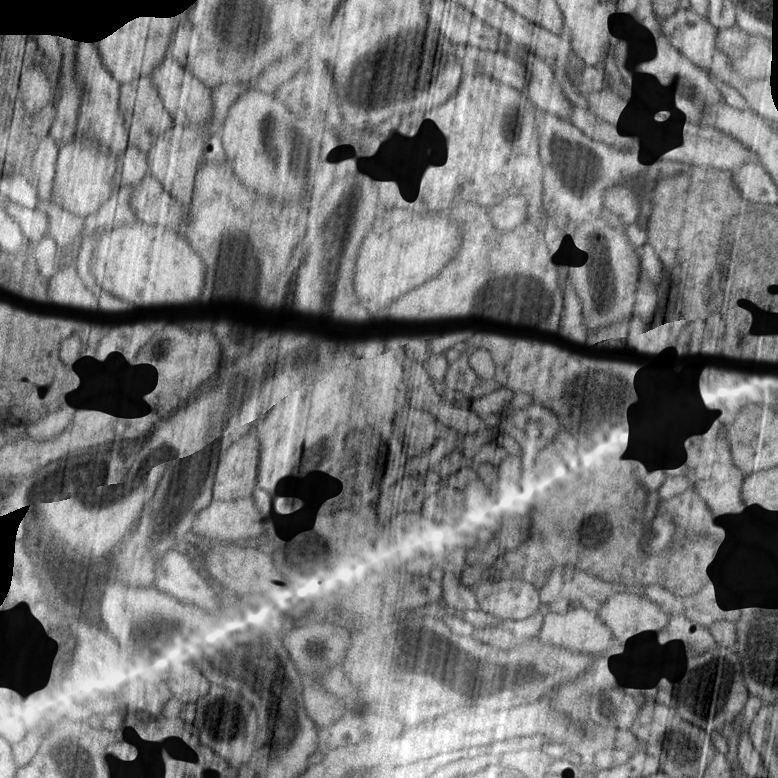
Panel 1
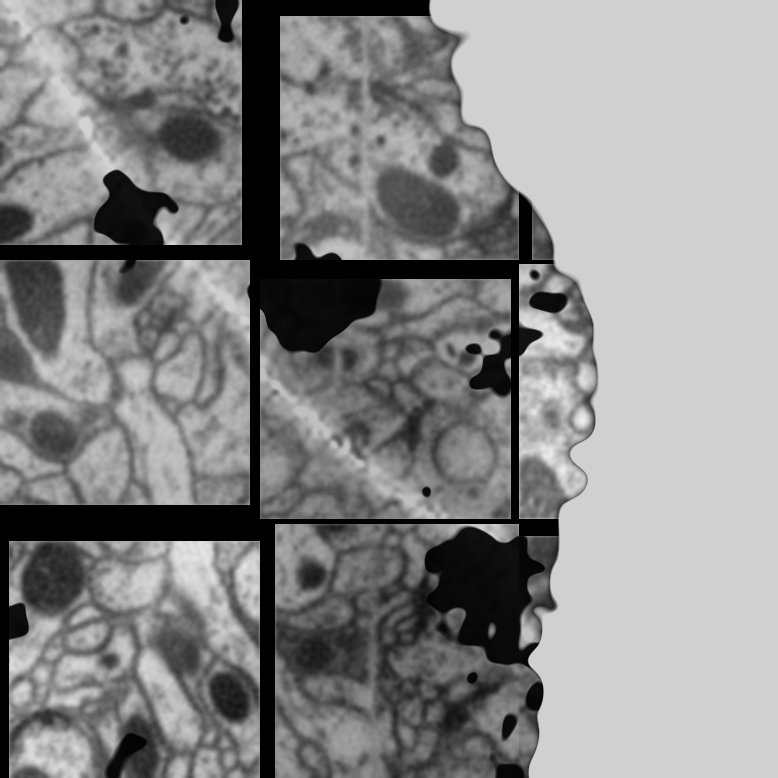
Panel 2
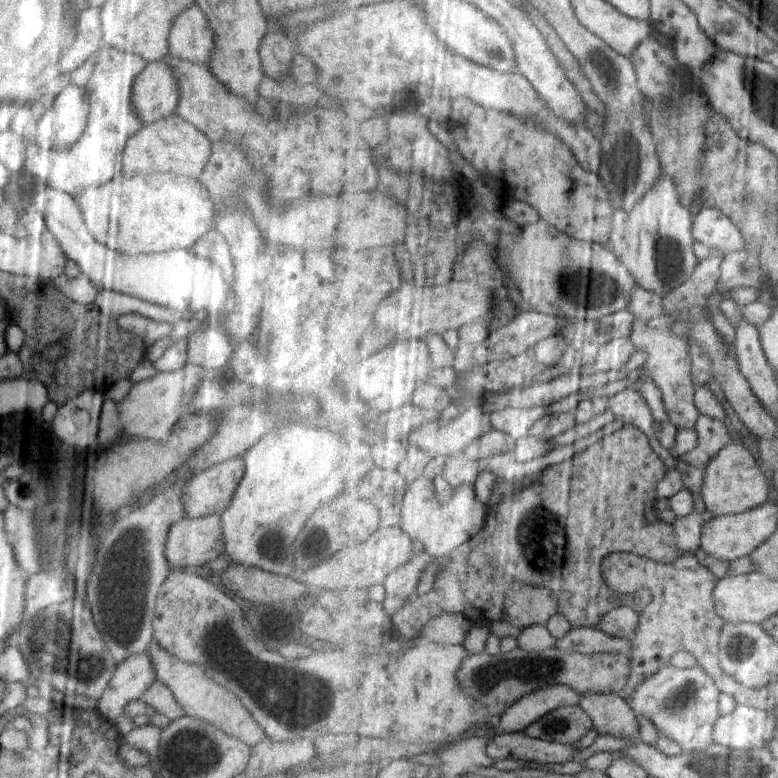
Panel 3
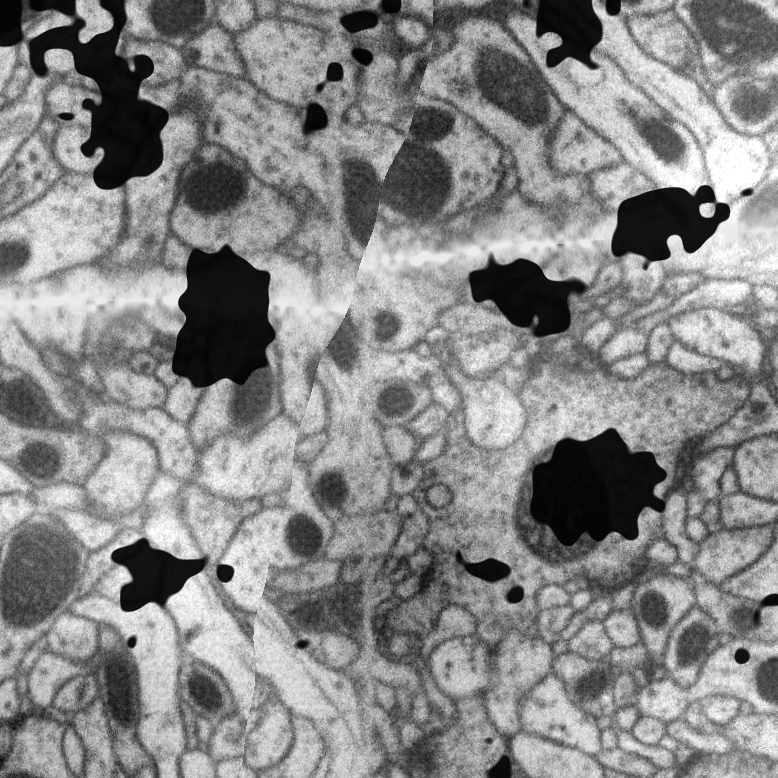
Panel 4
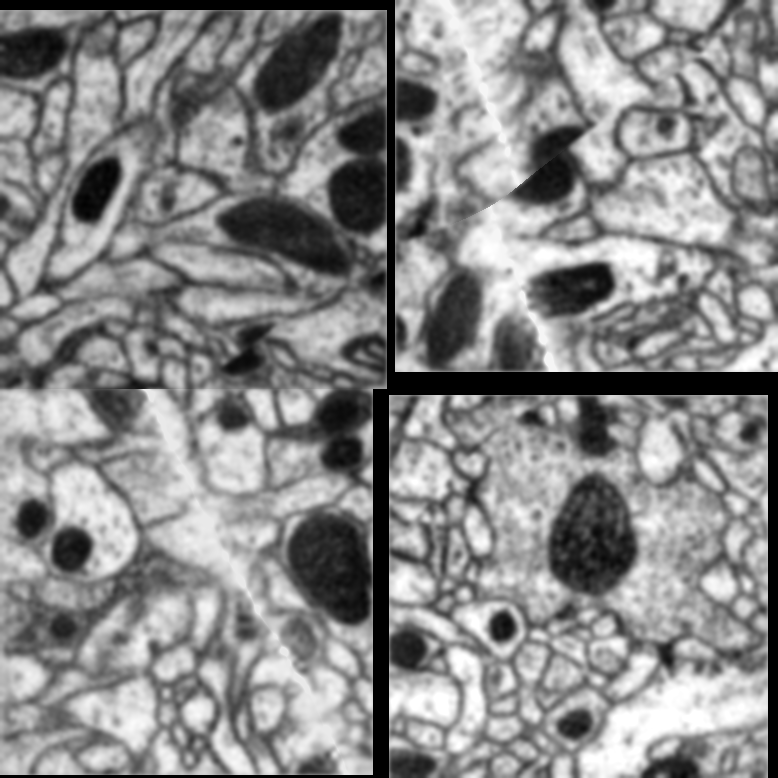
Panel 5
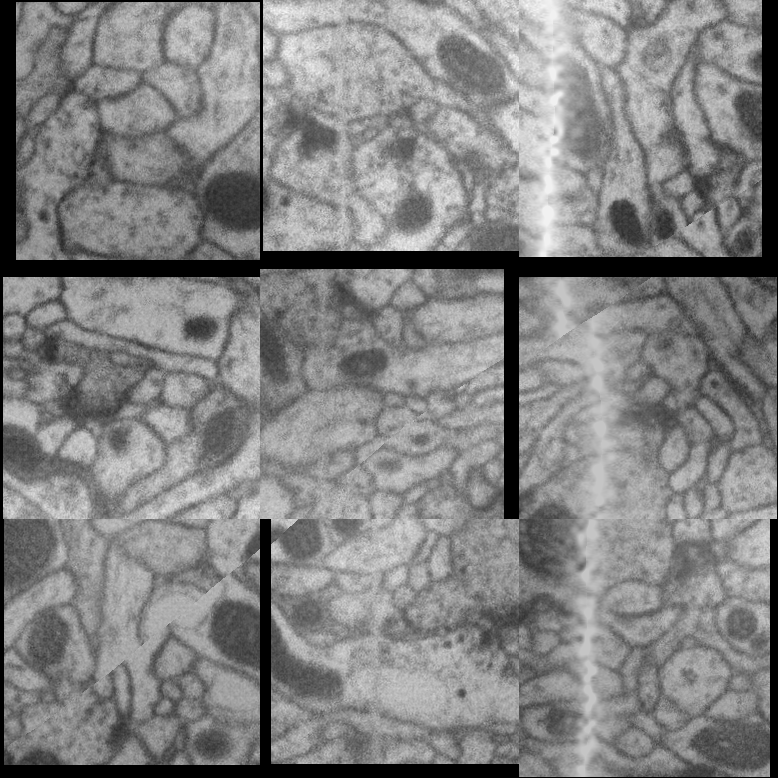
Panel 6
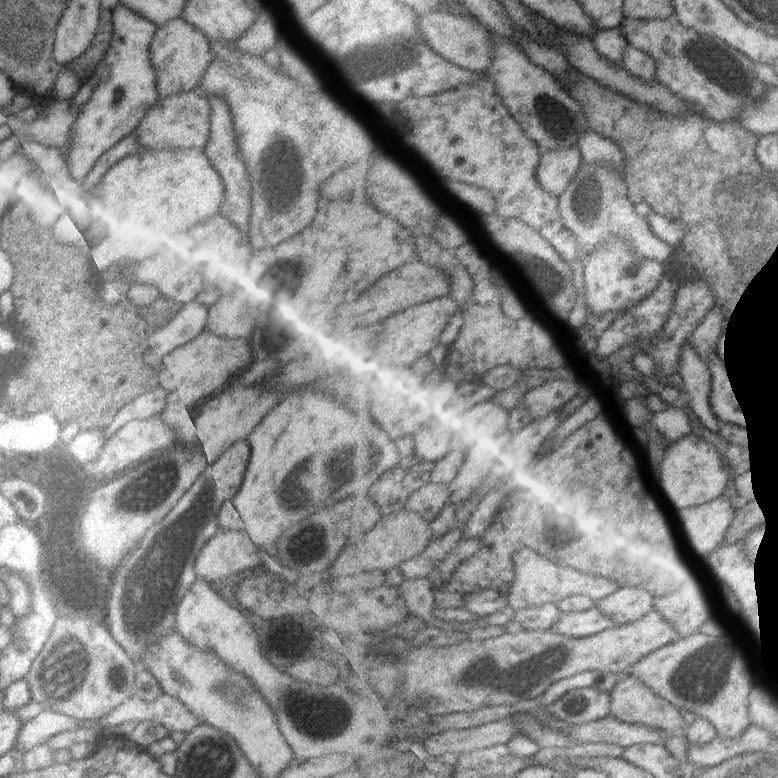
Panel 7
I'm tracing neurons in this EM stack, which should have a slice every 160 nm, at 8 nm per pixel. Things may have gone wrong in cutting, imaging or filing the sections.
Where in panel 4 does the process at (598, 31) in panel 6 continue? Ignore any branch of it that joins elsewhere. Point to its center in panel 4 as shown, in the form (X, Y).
(664, 36)

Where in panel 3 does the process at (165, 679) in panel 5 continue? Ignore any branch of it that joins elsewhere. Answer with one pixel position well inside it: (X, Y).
(130, 677)

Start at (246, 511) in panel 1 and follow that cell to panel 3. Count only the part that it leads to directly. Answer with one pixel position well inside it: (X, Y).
(190, 543)

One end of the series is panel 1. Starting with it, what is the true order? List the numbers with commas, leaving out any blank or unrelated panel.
1, 7, 3, 6, 5, 4, 2

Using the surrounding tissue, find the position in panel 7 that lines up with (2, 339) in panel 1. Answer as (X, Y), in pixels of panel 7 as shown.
(60, 360)

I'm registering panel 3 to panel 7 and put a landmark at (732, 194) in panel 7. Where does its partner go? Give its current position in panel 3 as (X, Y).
(762, 204)

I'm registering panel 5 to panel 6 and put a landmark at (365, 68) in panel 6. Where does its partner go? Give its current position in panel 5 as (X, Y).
(419, 18)

